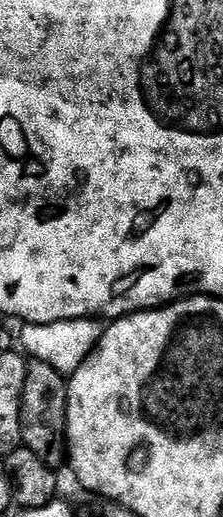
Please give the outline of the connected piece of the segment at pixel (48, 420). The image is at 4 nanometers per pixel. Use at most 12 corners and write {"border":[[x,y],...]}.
{"border":[[27,362],[22,446],[58,469],[66,449],[67,376]]}

